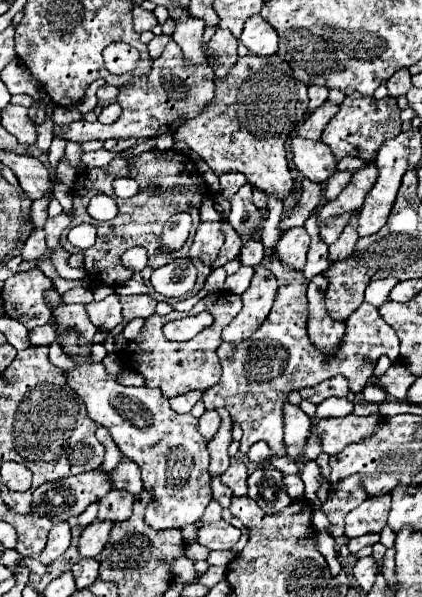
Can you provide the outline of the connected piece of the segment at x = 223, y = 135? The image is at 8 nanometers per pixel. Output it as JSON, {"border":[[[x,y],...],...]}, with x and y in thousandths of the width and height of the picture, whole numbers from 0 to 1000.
{"border":[[[585,92],[571,95],[557,112],[538,122],[528,132],[509,132],[509,166],[505,173],[462,199],[434,206],[419,223],[410,226],[415,236],[438,236],[453,253],[472,256],[491,276],[509,286],[509,293],[566,286],[585,296],[585,303],[614,317],[628,320],[642,330],[675,333],[694,323],[694,296],[685,286],[685,270],[675,256],[675,236],[685,233],[690,219],[704,213],[704,206],[727,189],[727,146],[704,136],[685,116],[680,106],[661,102],[661,95],[609,95]]]}

